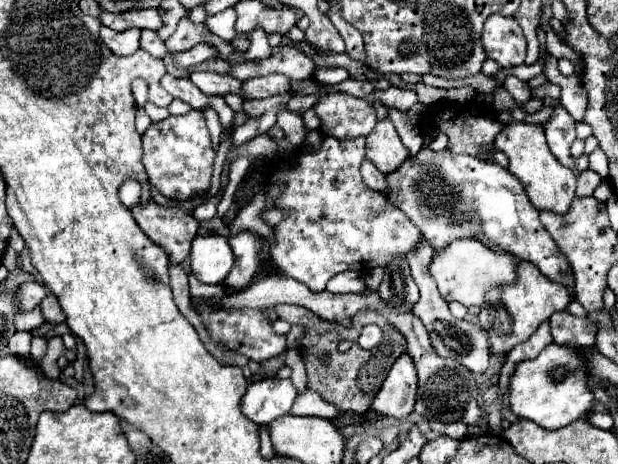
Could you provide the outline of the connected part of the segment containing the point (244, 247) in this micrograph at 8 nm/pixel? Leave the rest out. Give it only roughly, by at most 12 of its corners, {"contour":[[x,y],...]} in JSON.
{"contour":[[255,232],[229,238],[235,266],[223,284],[245,288],[257,270],[263,238]]}

